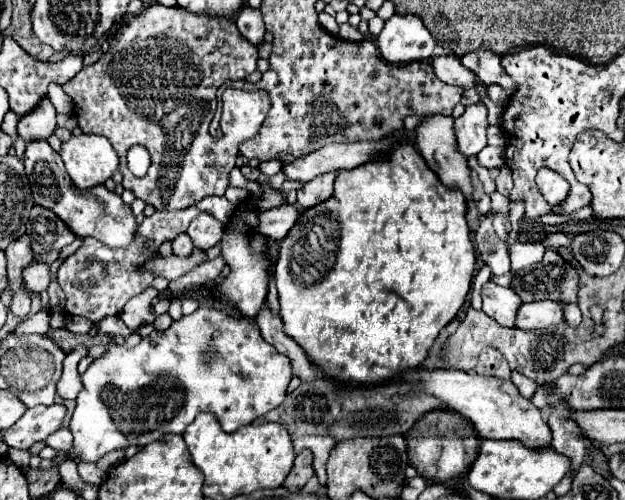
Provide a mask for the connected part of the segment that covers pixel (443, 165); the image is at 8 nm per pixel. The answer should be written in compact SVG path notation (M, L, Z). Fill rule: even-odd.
M442 114L422 116L420 124L416 126L414 132L416 132L416 146L418 146L420 154L424 156L428 166L432 166L432 170L438 174L438 178L452 188L460 188L464 192L464 196L470 198L470 192L472 192L470 170L468 170L468 164L466 164L466 156L462 156L462 152L458 150L452 116L442 116Z

